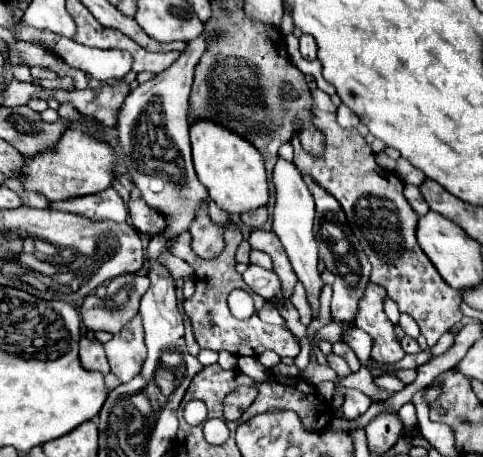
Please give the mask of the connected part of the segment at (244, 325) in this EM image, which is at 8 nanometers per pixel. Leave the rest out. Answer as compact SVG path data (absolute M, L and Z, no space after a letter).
M235 227L227 229L225 231L225 249L215 259L199 257L191 249L191 235L189 233L181 233L177 237L175 245L171 247L173 255L181 257L183 261L187 261L197 271L195 295L191 299L185 299L185 303L183 303L185 313L191 319L191 325L193 325L195 341L199 343L199 347L213 349L213 351L227 349L233 355L261 355L265 349L273 349L281 357L297 357L299 355L299 343L297 343L297 339L295 339L295 335L291 331L281 329L277 325L263 323L261 319L257 319L257 315L253 315L249 321L237 321L229 313L229 307L227 307L229 291L235 289L235 287L245 289L245 281L235 271L235 251L237 251L241 241L243 241L241 231L237 231Z

